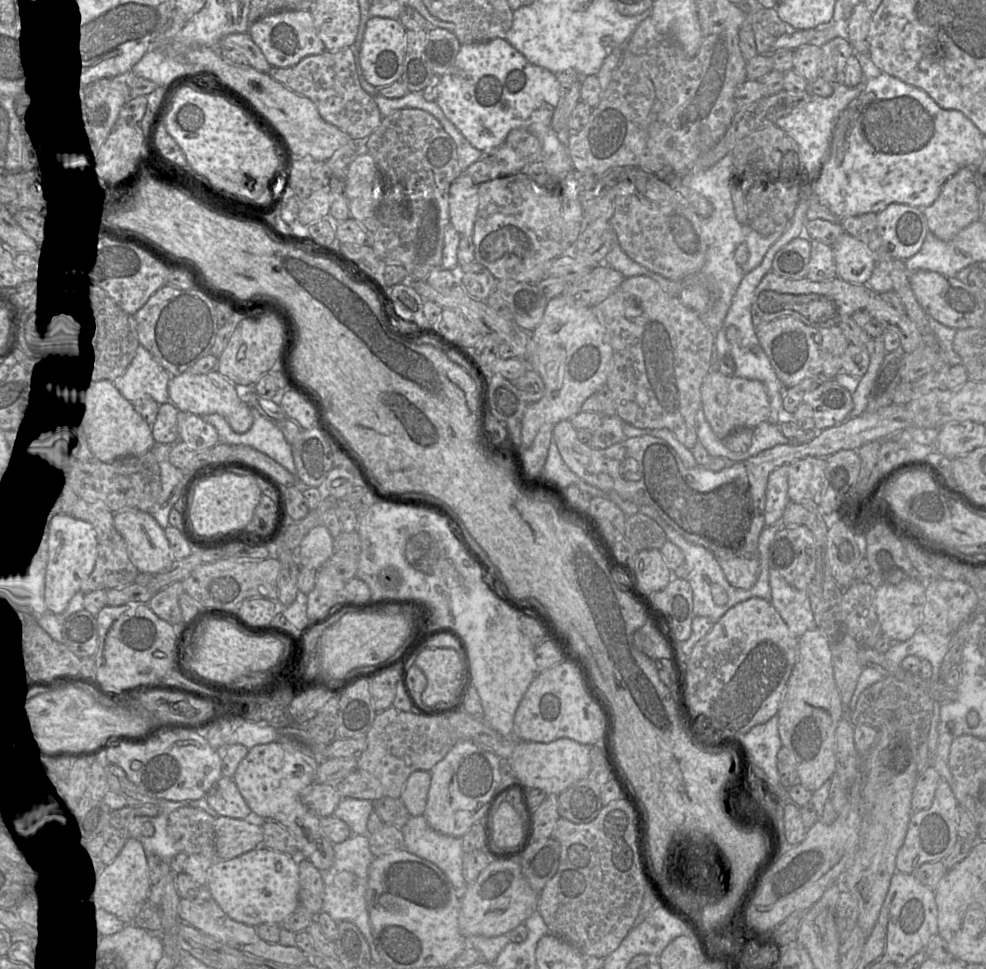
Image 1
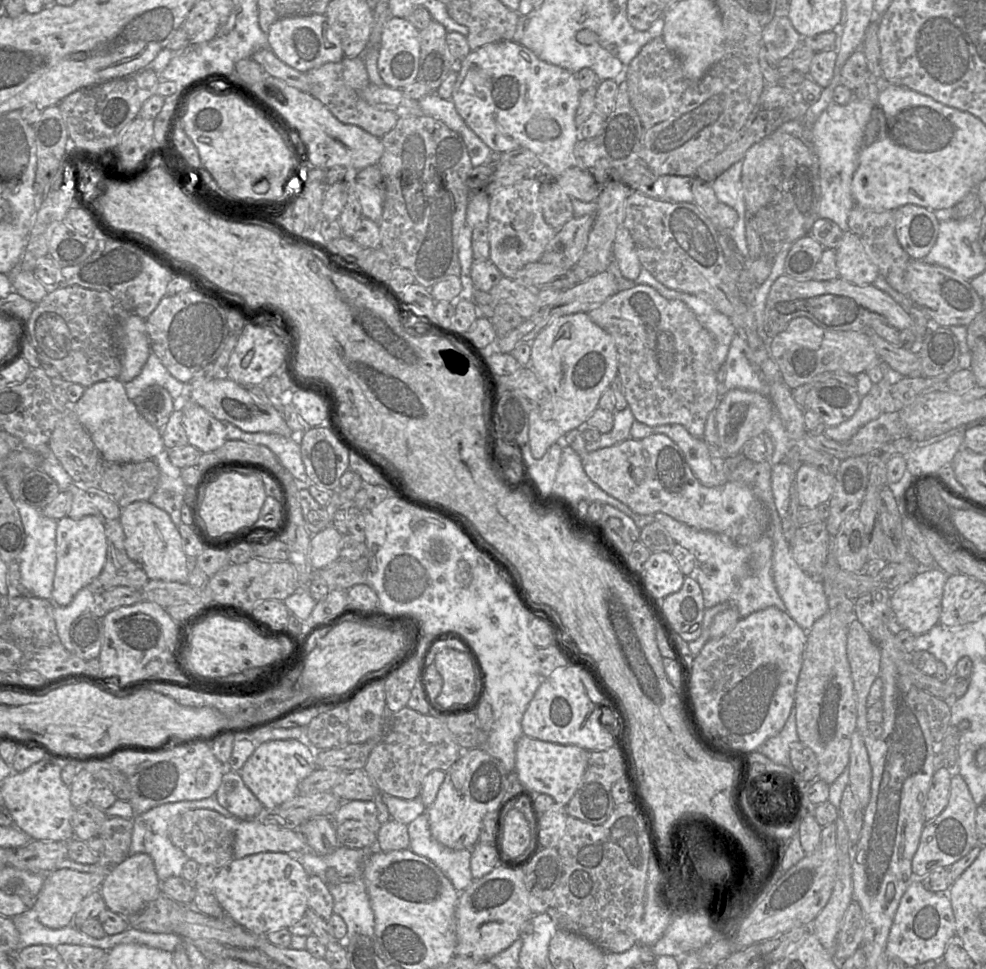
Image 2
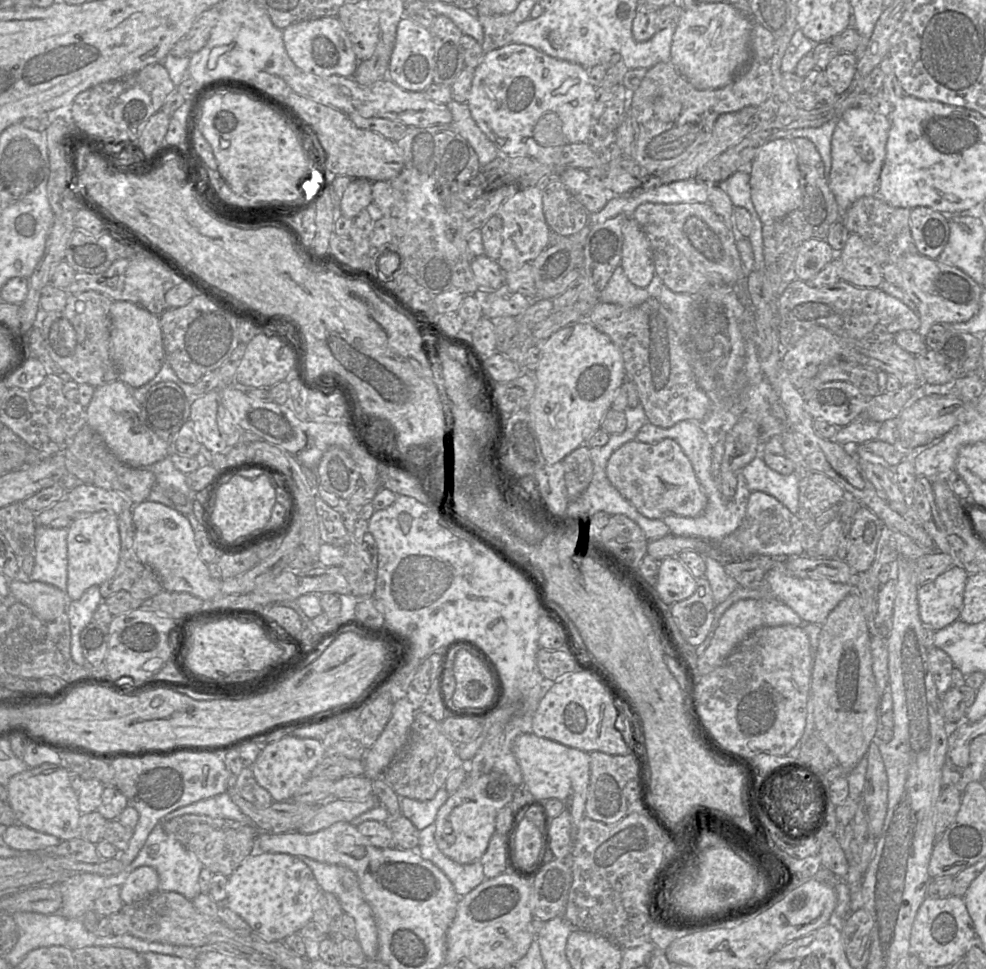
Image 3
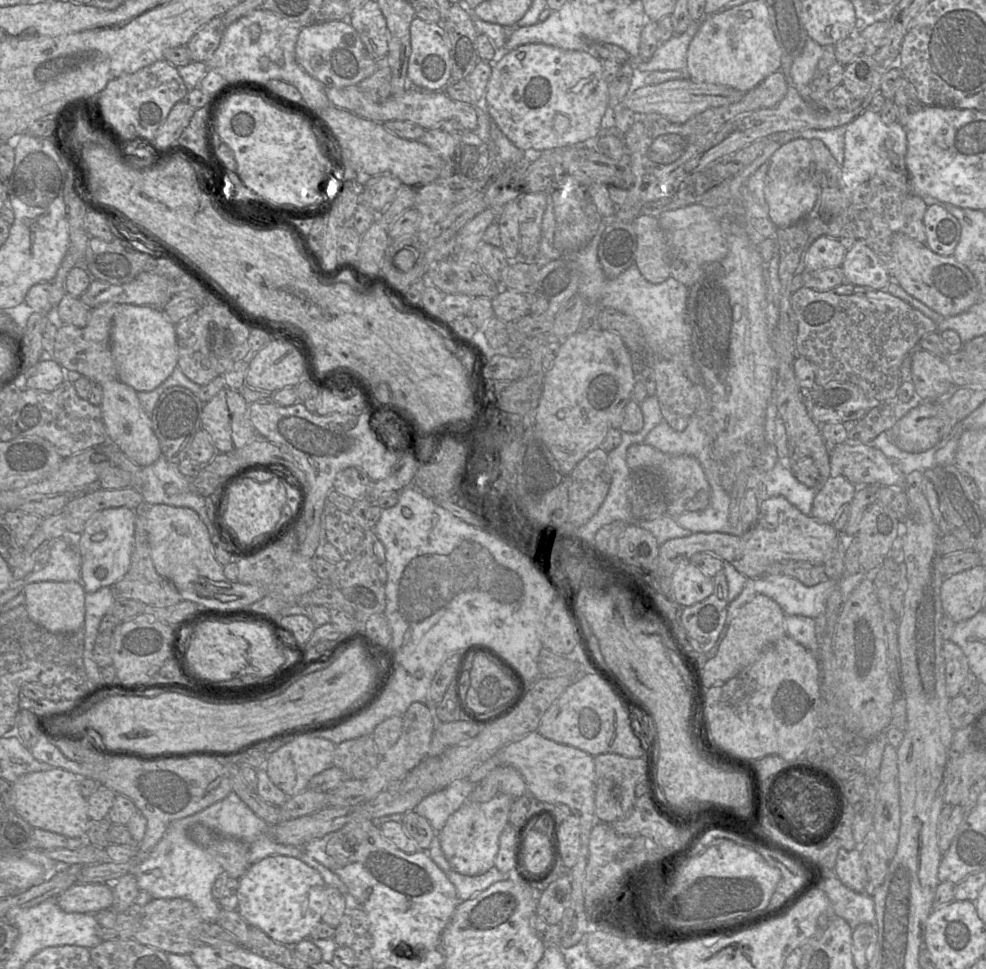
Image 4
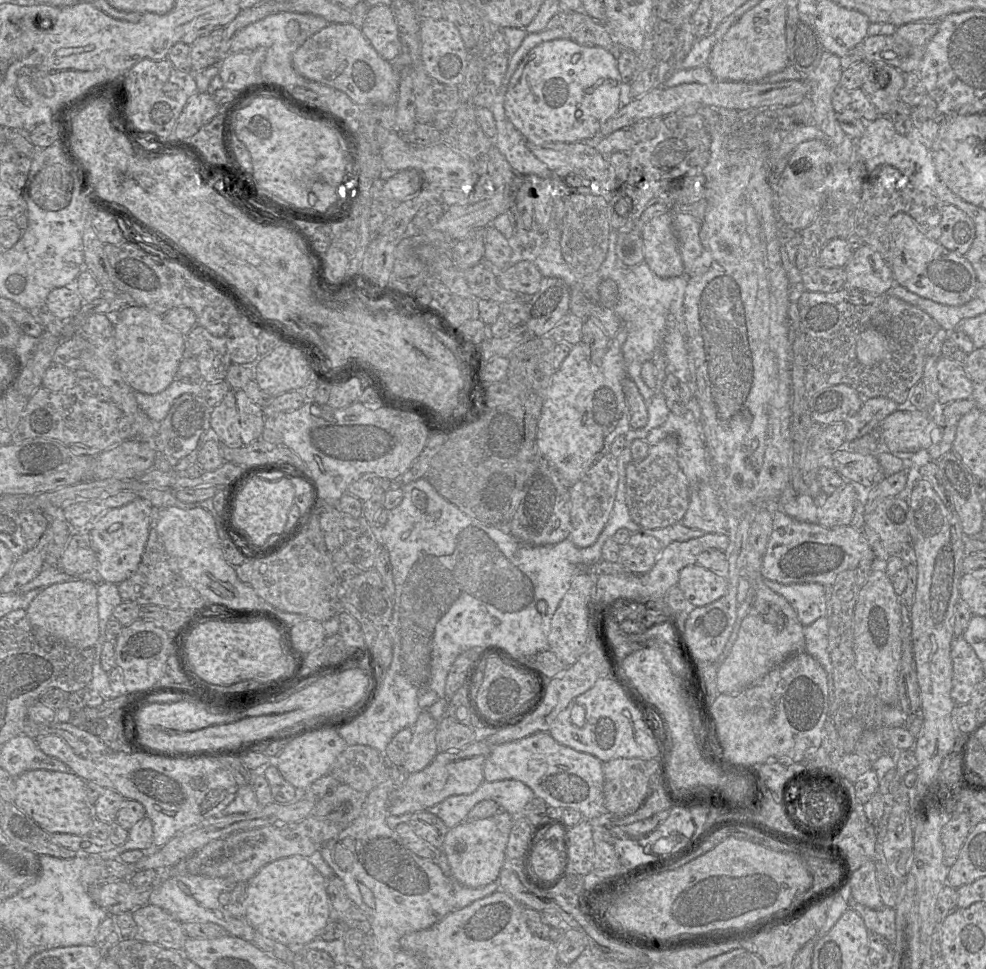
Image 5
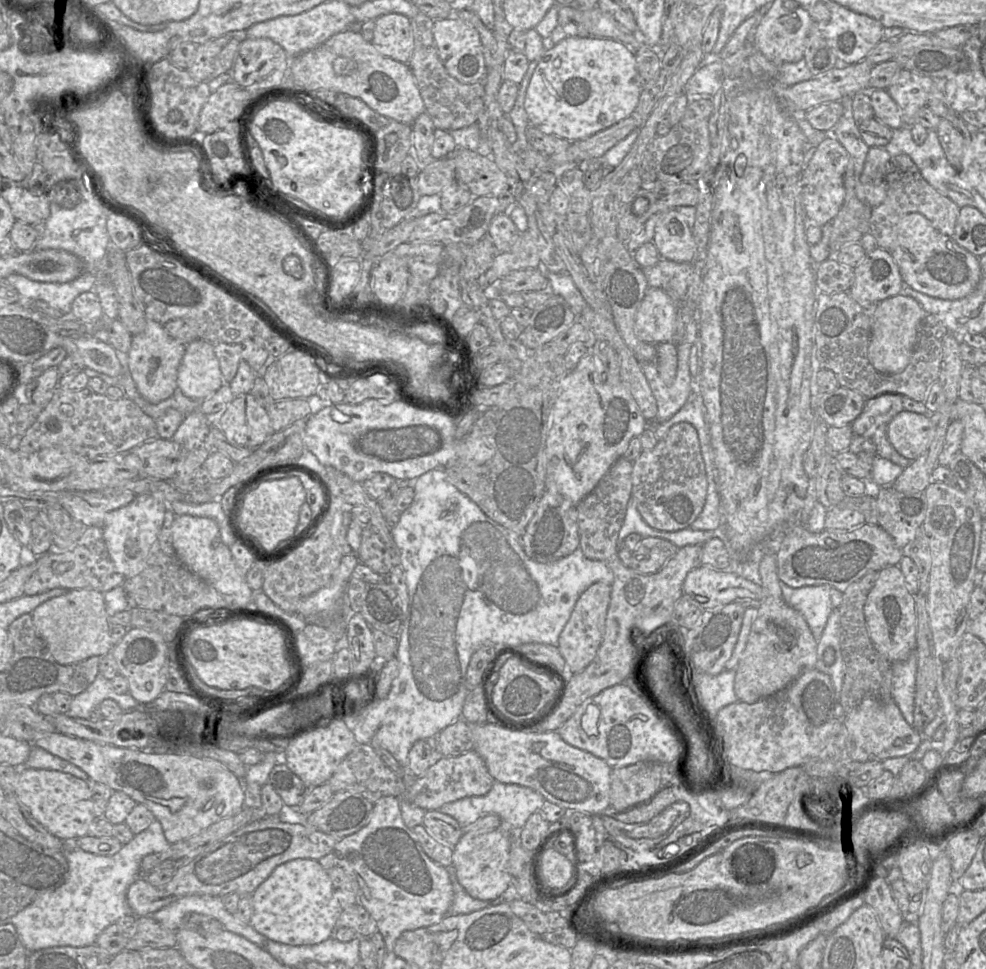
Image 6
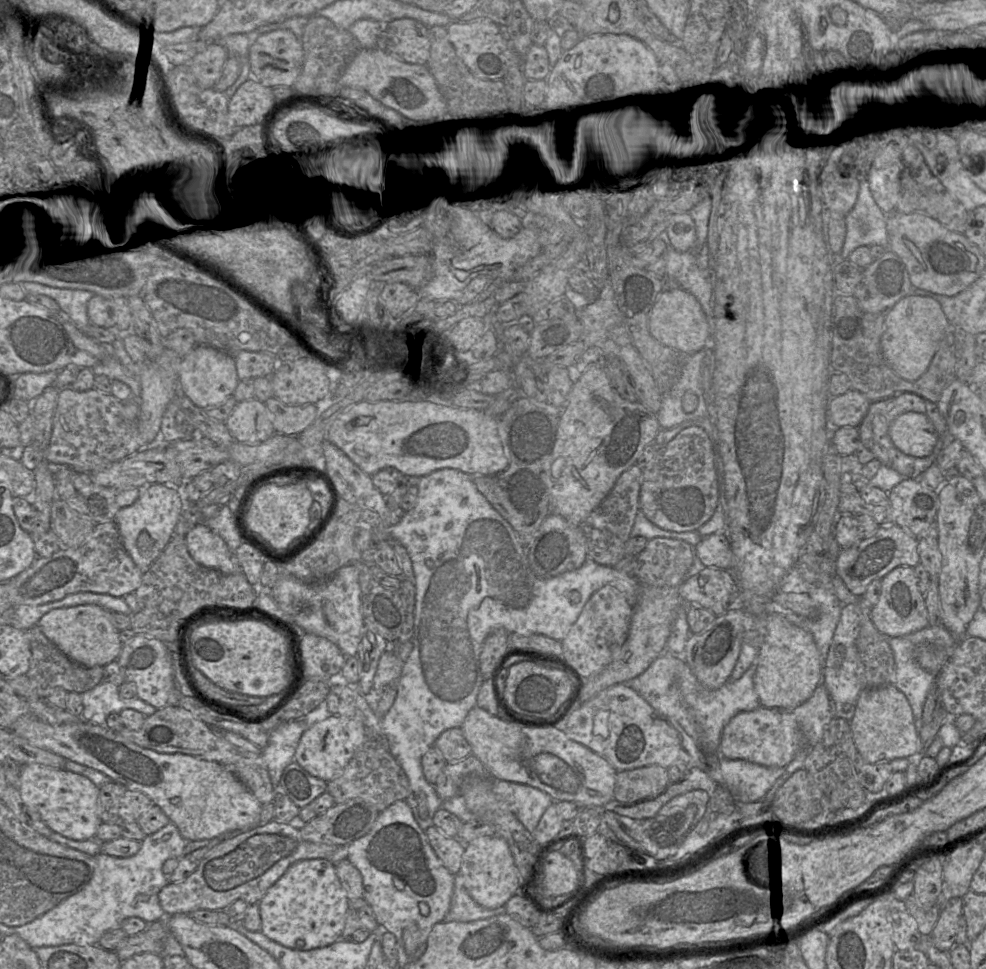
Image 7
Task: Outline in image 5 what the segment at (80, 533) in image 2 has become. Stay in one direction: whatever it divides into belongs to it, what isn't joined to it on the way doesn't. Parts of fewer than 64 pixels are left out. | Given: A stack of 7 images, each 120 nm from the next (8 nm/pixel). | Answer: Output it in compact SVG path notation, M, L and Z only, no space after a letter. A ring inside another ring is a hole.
M144 499L105 511L93 523L89 535L98 558L98 571L102 582L118 585L138 568L149 537L153 508Z

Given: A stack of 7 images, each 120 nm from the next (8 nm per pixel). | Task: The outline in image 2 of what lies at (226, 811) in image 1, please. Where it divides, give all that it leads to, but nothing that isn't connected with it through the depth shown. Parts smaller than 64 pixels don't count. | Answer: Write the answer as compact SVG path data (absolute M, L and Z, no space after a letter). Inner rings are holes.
M226 771L215 793L218 803L239 820L251 820L263 809L262 803L245 785L238 771Z

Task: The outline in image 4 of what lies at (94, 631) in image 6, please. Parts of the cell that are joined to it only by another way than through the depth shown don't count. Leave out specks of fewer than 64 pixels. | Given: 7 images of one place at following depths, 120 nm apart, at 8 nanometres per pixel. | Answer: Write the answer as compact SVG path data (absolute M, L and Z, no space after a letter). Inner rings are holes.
M40 581L24 586L24 606L30 619L51 633L81 632L85 620L86 592L80 582Z

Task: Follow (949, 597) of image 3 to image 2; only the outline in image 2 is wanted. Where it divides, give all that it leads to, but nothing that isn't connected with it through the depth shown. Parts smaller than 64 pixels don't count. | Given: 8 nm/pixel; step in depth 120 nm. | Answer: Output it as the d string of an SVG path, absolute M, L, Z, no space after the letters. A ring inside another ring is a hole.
M938 567L925 568L890 595L890 606L896 623L913 635L928 632L939 623L943 588L949 575Z

